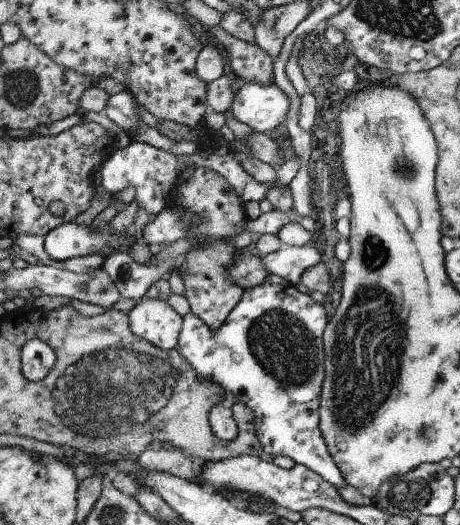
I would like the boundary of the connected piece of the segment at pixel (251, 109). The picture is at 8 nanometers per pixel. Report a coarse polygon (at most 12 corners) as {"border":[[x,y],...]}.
{"border":[[244,82],[234,119],[256,132],[284,124],[290,99],[275,82]]}

